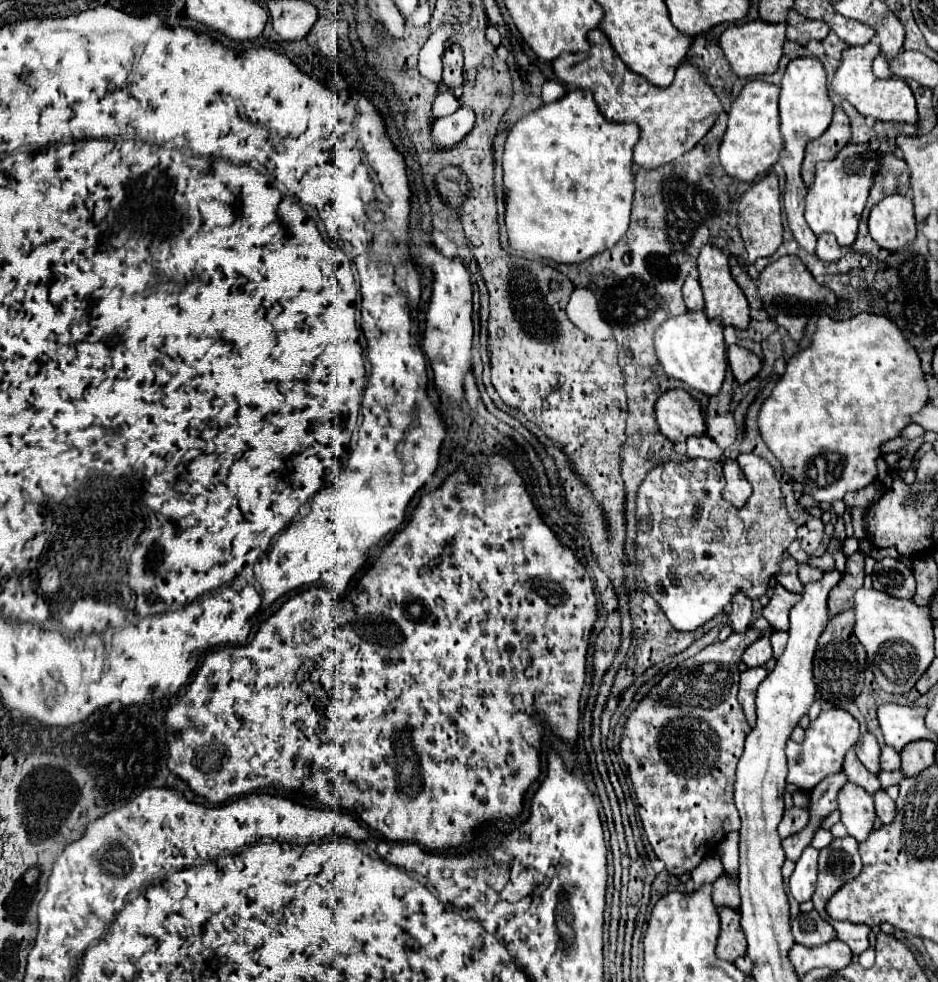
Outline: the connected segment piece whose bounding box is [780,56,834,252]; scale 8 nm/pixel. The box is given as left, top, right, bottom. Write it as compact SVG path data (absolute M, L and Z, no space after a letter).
M808 56L792 60L786 68L780 88L782 88L782 92L780 92L780 130L784 136L784 150L780 154L780 164L786 172L784 208L786 208L790 230L794 234L794 238L798 240L798 244L802 248L806 248L808 252L814 252L816 236L804 220L804 196L806 196L808 188L800 178L800 166L804 160L806 144L822 136L822 132L830 126L832 114L834 114L834 104L832 104L832 100L828 96L828 88L826 88L824 64L820 60L814 60Z

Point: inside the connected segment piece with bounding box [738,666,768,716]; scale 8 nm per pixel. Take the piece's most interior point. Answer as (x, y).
(750, 678)

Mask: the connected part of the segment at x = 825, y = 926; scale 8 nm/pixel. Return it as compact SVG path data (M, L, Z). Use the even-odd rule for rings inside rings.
M816 910L806 912L806 914L800 912L792 920L792 934L796 942L804 946L820 946L824 942L830 942L836 936L834 928L824 918L820 918Z

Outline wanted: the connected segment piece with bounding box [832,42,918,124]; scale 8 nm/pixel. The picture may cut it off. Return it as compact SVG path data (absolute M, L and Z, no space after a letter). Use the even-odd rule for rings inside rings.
M870 42L864 46L850 46L842 54L842 64L836 70L832 88L836 94L846 98L862 116L870 116L874 120L894 120L894 122L906 122L916 124L918 112L916 112L916 100L906 84L906 80L900 78L888 78L880 80L872 72L872 62L880 54L880 46Z

